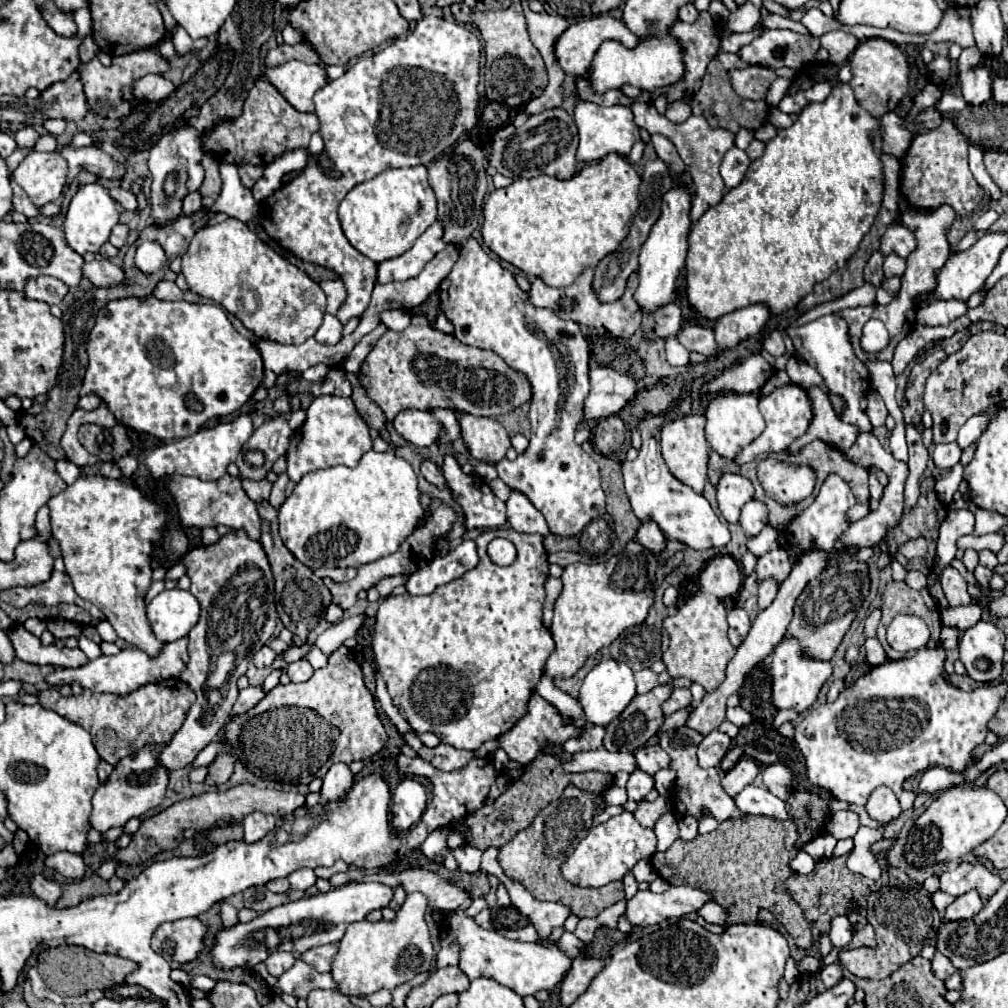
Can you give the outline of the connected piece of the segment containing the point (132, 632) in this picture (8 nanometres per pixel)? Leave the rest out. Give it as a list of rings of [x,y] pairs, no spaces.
[[[81,475],[65,491],[53,495],[47,501],[47,507],[51,515],[51,533],[59,541],[65,571],[71,577],[77,595],[99,607],[121,639],[125,639],[133,647],[147,651],[149,655],[157,655],[163,643],[153,635],[153,629],[145,615],[145,595],[153,583],[153,545],[163,539],[167,525],[165,511],[157,503],[149,501],[135,485],[123,483],[119,479],[109,479],[103,475]]]

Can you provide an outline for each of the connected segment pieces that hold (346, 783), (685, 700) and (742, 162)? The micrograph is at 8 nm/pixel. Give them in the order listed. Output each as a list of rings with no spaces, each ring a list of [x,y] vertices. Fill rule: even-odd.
[[[337,761],[331,765],[327,775],[323,777],[323,787],[321,787],[321,803],[327,803],[331,799],[343,797],[343,793],[353,785],[353,773],[347,763]]]
[[[673,687],[671,689],[673,693],[671,693],[671,697],[663,703],[663,713],[665,713],[665,717],[669,717],[673,711],[677,711],[677,709],[683,709],[683,707],[687,707],[689,703],[691,703],[691,693],[689,693],[689,689],[679,689],[679,687]]]
[[[731,147],[725,153],[725,157],[721,161],[721,177],[725,181],[725,189],[727,191],[733,189],[733,187],[737,187],[743,181],[745,173],[749,169],[749,163],[751,161],[749,161],[747,153],[741,151],[741,149],[737,149],[737,147]]]

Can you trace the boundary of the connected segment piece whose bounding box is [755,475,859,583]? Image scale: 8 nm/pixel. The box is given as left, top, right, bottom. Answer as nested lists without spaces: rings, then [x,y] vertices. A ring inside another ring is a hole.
[[[829,475],[821,489],[819,495],[815,497],[815,501],[803,509],[799,515],[795,515],[787,527],[781,531],[781,543],[779,547],[775,547],[773,551],[765,553],[763,557],[759,557],[755,573],[757,573],[757,583],[763,583],[763,579],[775,579],[777,583],[783,583],[783,579],[787,579],[787,575],[791,573],[791,567],[795,567],[795,563],[799,561],[799,555],[819,549],[825,551],[837,559],[851,559],[859,553],[859,547],[837,547],[837,539],[847,531],[847,527],[851,527],[851,521],[847,519],[847,511],[857,503],[849,483],[845,479],[841,479],[839,475]]]

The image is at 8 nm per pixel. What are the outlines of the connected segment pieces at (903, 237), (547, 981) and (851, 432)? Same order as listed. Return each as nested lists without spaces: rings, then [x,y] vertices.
[[[893,223],[885,235],[881,237],[881,245],[879,245],[879,253],[883,257],[887,255],[899,255],[899,257],[907,257],[913,249],[917,247],[915,235],[903,227],[901,223]]]
[[[453,911],[447,917],[449,929],[455,933],[455,939],[459,941],[459,967],[469,979],[477,977],[491,977],[499,981],[501,985],[513,989],[521,997],[533,995],[541,989],[553,991],[557,983],[565,979],[565,975],[571,969],[571,957],[561,951],[559,947],[543,947],[539,943],[523,943],[523,941],[511,941],[497,931],[487,931],[479,927],[465,911]]]
[[[817,386],[807,390],[813,409],[813,421],[807,429],[805,435],[795,439],[785,451],[789,455],[799,455],[801,449],[811,443],[811,439],[823,439],[831,443],[835,449],[849,449],[855,439],[861,435],[859,427],[851,427],[849,423],[843,423],[833,405],[831,405],[827,395]]]

